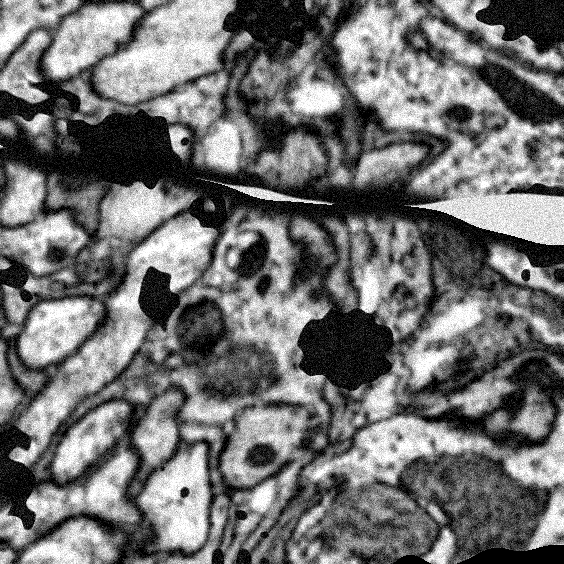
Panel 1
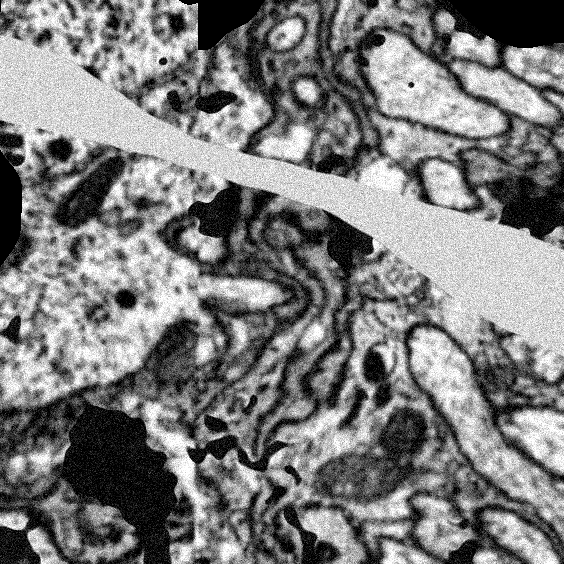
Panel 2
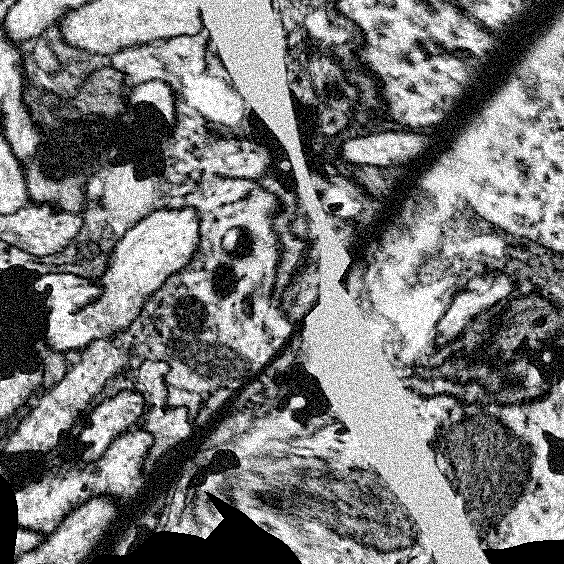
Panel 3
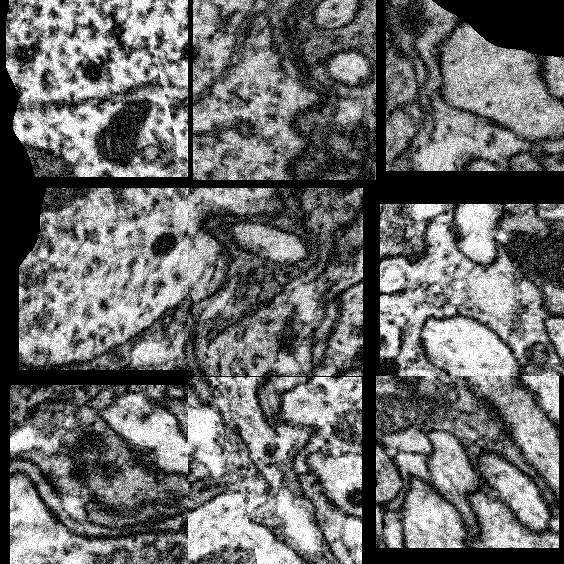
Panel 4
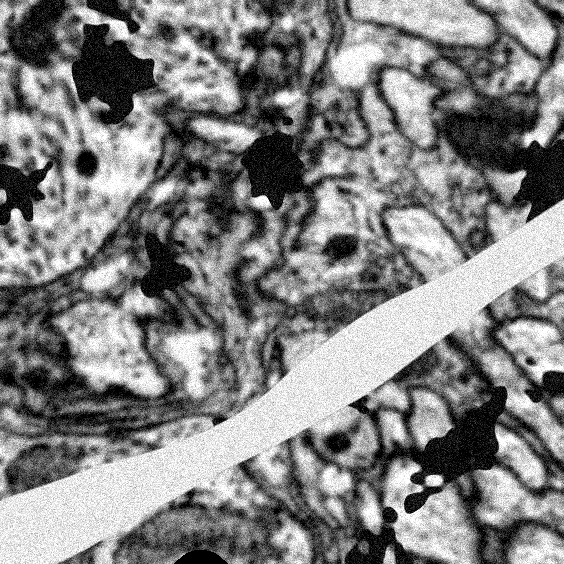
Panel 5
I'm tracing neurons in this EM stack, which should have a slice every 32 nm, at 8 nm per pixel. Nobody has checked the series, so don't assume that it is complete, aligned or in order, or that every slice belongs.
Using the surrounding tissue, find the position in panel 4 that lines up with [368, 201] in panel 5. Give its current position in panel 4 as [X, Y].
[411, 320]

